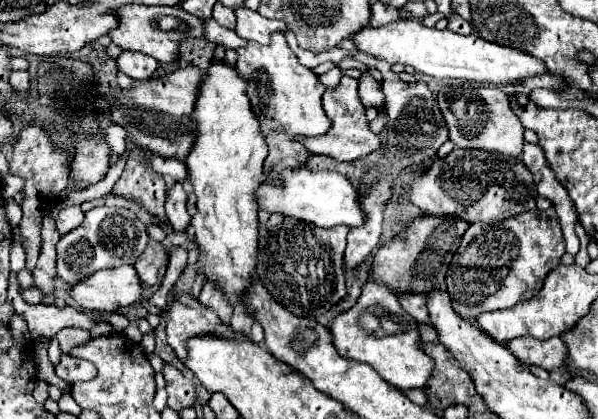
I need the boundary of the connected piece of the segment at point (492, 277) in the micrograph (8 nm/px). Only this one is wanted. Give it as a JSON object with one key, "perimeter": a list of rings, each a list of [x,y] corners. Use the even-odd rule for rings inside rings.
{"perimeter":[[[553,206],[547,210],[521,212],[495,224],[469,224],[447,272],[447,292],[451,296],[453,310],[465,320],[475,320],[483,312],[495,312],[511,308],[517,302],[531,300],[531,296],[535,296],[543,286],[545,276],[559,266],[563,254],[565,254],[565,240]]]}

